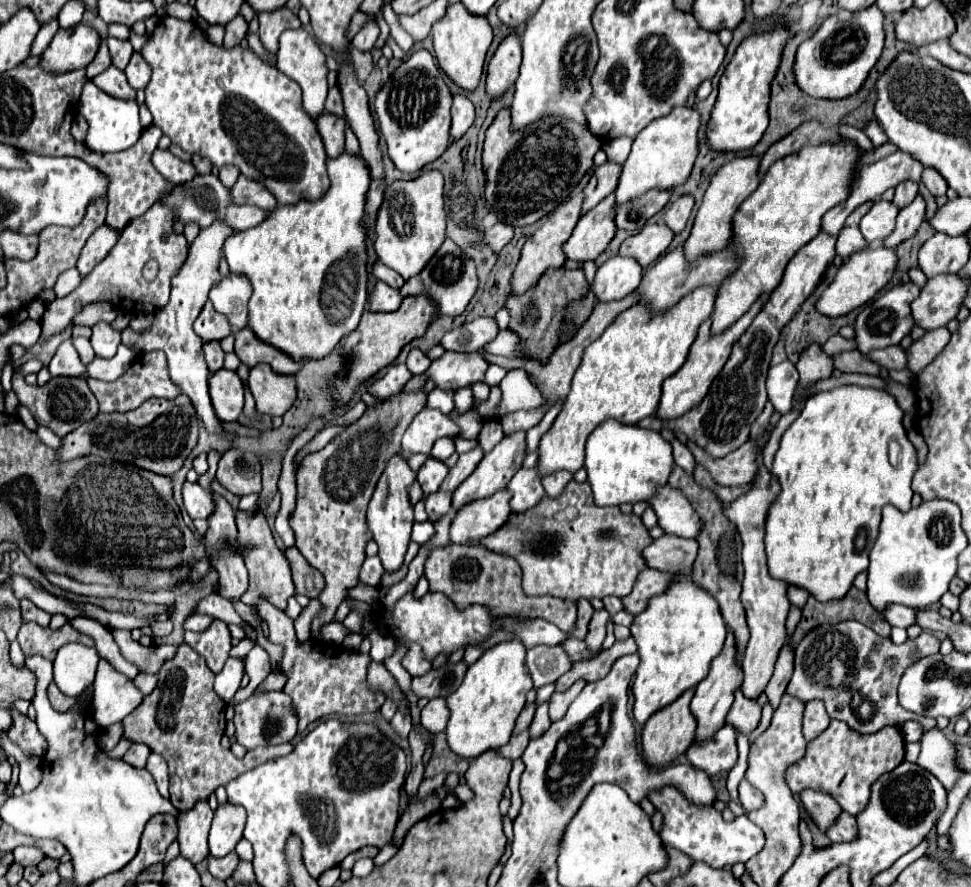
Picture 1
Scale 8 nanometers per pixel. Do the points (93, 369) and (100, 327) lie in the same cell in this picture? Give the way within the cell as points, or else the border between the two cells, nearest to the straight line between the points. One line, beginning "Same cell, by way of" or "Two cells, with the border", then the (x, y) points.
Two cells, with the border (95, 356), (99, 358), (112, 358), (117, 353), (119, 344), (122, 341)

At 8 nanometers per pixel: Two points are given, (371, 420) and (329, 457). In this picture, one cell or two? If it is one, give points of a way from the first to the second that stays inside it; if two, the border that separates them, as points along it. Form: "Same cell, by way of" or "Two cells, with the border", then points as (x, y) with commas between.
Same cell, by way of (330, 458)

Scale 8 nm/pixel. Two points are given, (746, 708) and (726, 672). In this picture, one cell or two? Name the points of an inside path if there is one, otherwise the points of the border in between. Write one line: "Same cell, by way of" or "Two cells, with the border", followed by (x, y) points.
Two cells, with the border (726, 723), (727, 714), (729, 713), (729, 710), (731, 709), (731, 706), (734, 702), (734, 693), (736, 692), (736, 689), (738, 687), (741, 687)

